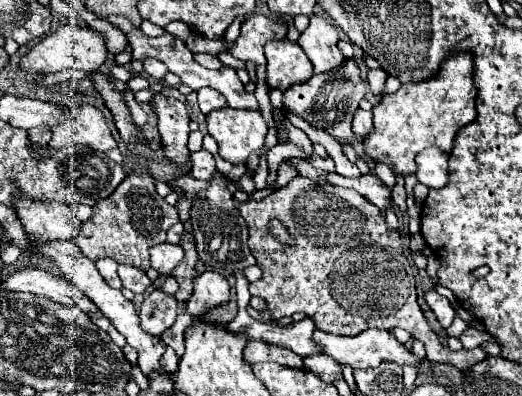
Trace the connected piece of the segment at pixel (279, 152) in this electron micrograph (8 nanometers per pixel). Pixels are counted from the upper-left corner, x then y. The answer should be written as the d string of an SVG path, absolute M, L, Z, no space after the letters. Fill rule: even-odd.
M285 143L285 145L275 145L269 153L267 153L267 163L269 163L269 179L267 183L271 183L277 175L277 167L283 159L289 159L289 157L306 159L307 155L303 151L299 151L293 143Z

